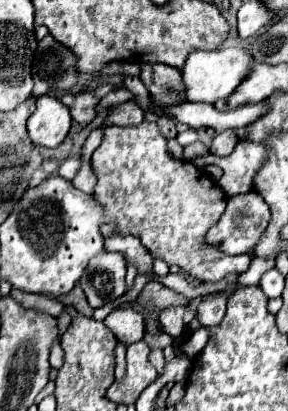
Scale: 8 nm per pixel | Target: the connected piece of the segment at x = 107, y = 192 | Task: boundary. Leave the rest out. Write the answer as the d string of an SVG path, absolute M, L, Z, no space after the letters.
M142 122L140 126L108 126L104 130L102 144L92 154L92 168L96 174L94 196L104 208L104 222L100 226L104 236L110 234L132 234L140 238L140 242L150 250L154 258L162 258L168 266L176 264L186 270L200 284L212 284L222 280L232 272L246 272L250 266L250 258L246 254L228 256L216 248L208 248L204 242L204 234L210 226L214 226L226 210L226 194L220 190L216 182L212 182L206 172L196 168L190 162L182 162L172 158L166 152L166 138L162 136L156 122Z

